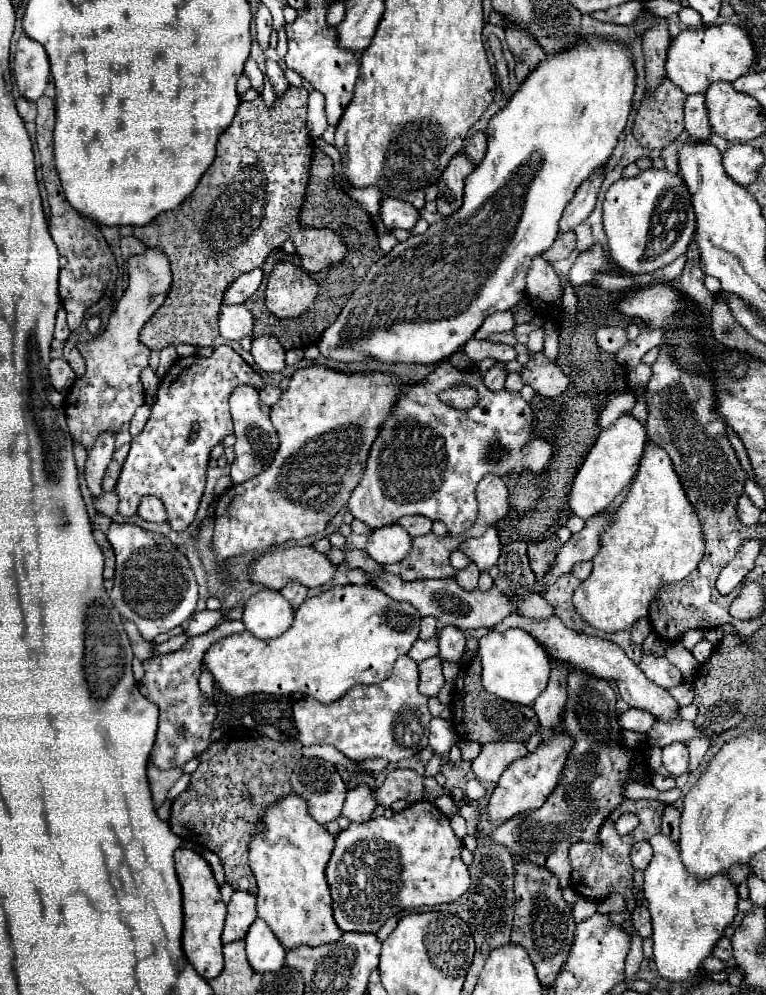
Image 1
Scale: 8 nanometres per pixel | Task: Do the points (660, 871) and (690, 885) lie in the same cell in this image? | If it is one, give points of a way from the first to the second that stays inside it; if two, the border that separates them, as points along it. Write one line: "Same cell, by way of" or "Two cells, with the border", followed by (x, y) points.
Same cell, by way of (681, 885)

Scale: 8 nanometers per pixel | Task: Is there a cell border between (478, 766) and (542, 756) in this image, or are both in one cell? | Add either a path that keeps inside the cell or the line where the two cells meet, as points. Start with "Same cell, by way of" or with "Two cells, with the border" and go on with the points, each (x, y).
Two cells, with the border (497, 784), (506, 768), (512, 762), (523, 758), (529, 751)

